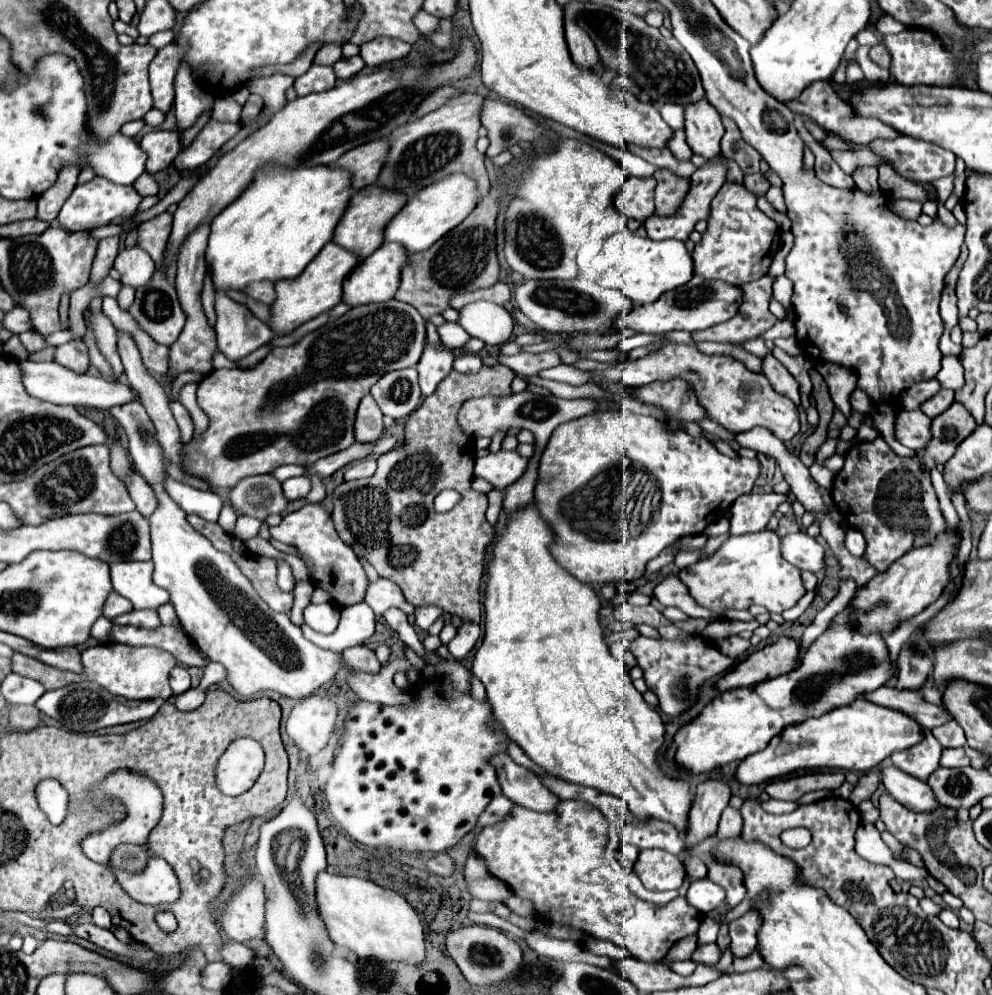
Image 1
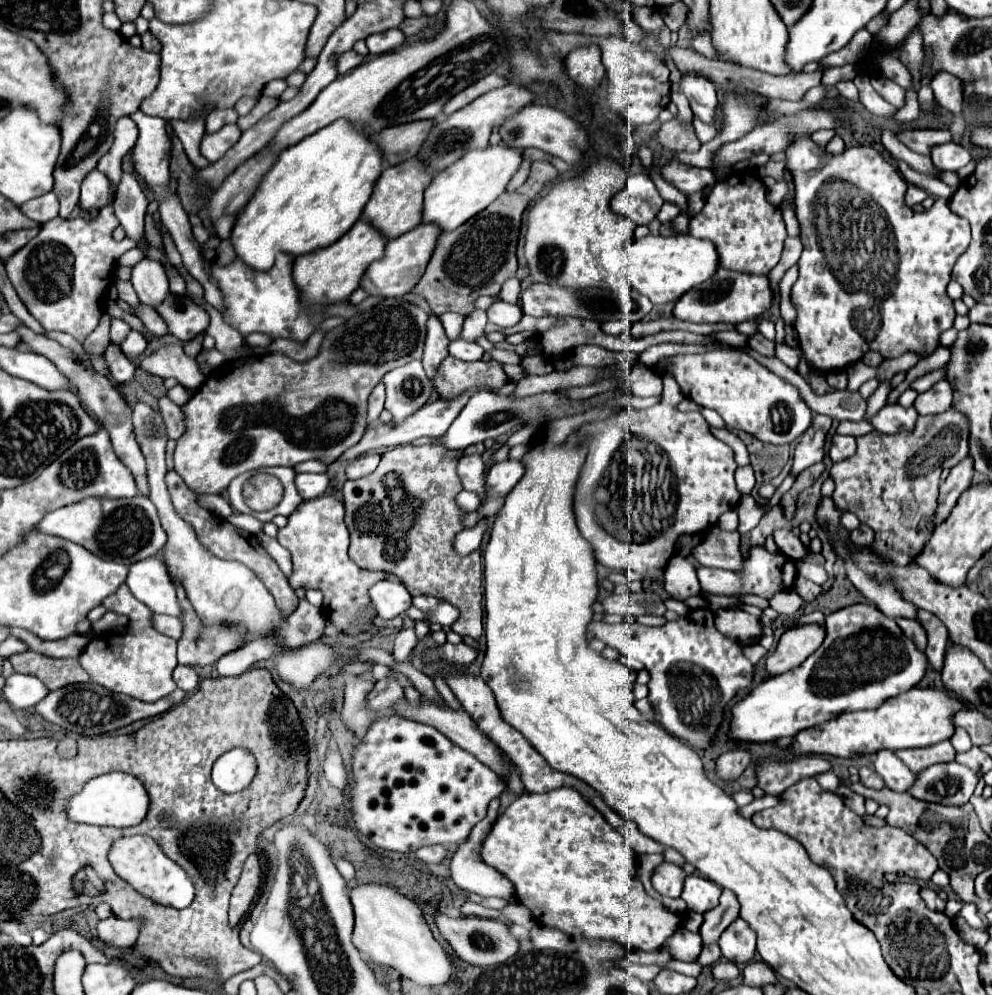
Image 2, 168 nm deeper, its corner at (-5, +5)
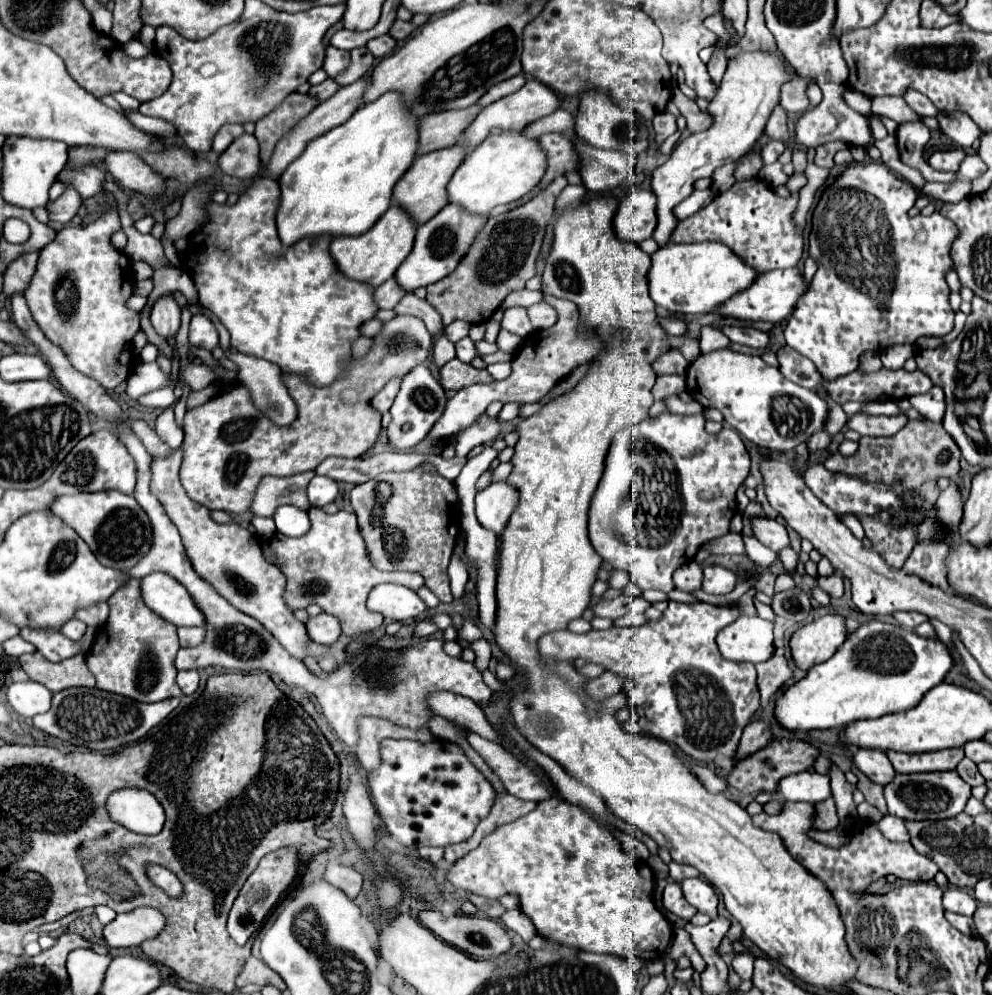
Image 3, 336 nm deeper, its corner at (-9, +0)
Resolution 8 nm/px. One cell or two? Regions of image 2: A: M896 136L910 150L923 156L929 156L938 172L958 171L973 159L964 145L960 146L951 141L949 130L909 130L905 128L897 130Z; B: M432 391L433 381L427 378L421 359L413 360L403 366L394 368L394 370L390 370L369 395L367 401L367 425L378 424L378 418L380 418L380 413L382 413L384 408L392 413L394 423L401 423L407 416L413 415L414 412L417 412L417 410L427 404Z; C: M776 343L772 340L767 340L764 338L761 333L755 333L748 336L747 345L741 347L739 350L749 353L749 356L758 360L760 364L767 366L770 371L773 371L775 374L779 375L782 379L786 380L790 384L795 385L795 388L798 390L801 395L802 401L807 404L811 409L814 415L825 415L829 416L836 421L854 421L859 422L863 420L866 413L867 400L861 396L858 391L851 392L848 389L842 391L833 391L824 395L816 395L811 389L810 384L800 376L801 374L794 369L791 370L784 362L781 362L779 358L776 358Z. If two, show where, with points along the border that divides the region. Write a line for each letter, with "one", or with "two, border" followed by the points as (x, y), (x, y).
A: two, border (951, 141), (935, 143), (929, 149), (929, 155)
B: two, border (381, 380), (384, 385), (385, 407)
C: two, border (747, 345), (750, 349), (764, 356), (774, 357)

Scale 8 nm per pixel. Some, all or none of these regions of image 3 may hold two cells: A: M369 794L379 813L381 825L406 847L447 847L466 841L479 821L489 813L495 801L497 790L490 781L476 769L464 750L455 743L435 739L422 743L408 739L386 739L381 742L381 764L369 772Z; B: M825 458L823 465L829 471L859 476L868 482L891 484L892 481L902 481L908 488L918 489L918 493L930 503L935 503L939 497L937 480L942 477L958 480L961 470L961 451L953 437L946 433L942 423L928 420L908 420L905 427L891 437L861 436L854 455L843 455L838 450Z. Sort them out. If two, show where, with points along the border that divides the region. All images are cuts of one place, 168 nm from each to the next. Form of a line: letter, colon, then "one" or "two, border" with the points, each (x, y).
A: one
B: one

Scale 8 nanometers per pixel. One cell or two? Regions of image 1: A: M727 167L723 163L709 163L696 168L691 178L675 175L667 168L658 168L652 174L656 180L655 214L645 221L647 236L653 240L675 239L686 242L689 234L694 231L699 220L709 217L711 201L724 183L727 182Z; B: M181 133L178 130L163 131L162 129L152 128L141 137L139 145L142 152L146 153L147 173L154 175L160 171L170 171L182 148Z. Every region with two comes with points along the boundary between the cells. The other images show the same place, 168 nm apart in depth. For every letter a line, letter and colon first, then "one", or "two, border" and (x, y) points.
A: two, border (691, 178), (688, 193), (679, 205), (679, 208), (673, 214), (655, 214)
B: one

